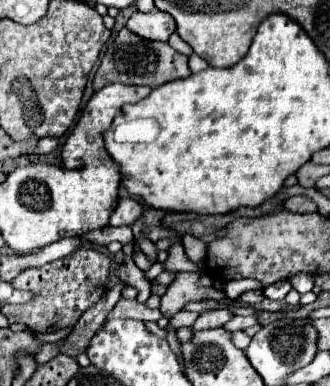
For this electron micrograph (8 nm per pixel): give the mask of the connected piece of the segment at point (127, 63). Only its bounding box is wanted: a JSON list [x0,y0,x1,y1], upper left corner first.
[92,27,190,91]

